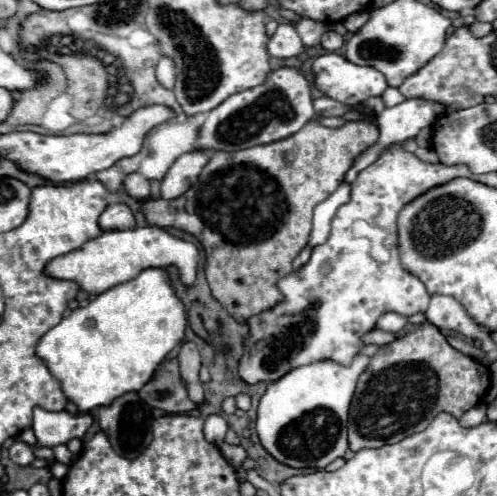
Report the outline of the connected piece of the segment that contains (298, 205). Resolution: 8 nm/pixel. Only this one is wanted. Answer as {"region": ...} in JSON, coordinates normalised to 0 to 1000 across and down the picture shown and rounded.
{"region":[[[722,214],[710,218],[726,230],[722,242],[702,242],[682,258],[654,258],[638,242],[622,242],[602,266],[581,278],[509,294],[473,306],[429,306],[425,323],[408,339],[400,367],[388,371],[364,399],[288,403],[284,423],[300,456],[360,460],[388,472],[412,500],[412,552],[429,597],[445,609],[461,637],[481,653],[497,649],[509,633],[545,625],[569,609],[557,569],[590,548],[590,524],[618,496],[626,472],[630,419],[650,407],[690,367],[694,347],[710,323],[738,302],[763,278],[763,258],[746,246],[746,230]]]}

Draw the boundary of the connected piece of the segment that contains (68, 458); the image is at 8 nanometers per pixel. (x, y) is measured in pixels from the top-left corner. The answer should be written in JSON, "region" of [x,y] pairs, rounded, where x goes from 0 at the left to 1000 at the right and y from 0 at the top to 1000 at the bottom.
{"region":[[[131,895],[111,899],[111,903],[107,903],[107,915],[111,915],[111,927],[115,927],[115,931],[135,935],[135,940],[139,940],[139,935],[151,927],[151,915],[143,915],[143,911],[139,911],[139,903],[135,903]]]}

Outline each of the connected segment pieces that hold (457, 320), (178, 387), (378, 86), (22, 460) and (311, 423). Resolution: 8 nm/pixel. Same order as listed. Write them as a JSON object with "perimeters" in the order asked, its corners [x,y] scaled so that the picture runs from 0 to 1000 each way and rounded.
{"perimeters":[[[[875,593],[867,601],[867,613],[855,637],[863,649],[871,649],[887,665],[911,665],[952,685],[968,681],[968,657],[944,641],[936,621],[911,597]]],[[[332,722],[320,734],[304,770],[296,770],[280,786],[280,798],[304,823],[332,827],[336,835],[372,835],[372,831],[384,831],[408,819],[376,802],[376,786],[360,758],[360,734],[356,726],[340,726],[340,722]]],[[[674,105],[650,109],[630,121],[630,153],[634,153],[638,181],[646,181],[654,194],[662,194],[694,214],[714,214],[714,210],[734,206],[746,194],[767,194],[779,177],[779,161],[763,141],[755,141],[746,133],[718,133]]],[[[34,887],[34,891],[18,903],[18,919],[22,919],[22,927],[26,927],[30,935],[38,935],[38,940],[58,940],[58,935],[70,927],[62,899],[50,895],[50,891],[42,891],[42,887]]],[[[718,714],[702,738],[646,726],[590,742],[537,778],[517,823],[517,875],[529,903],[565,935],[590,944],[654,944],[690,919],[698,895],[698,839],[718,762],[742,734],[742,718]]]]}

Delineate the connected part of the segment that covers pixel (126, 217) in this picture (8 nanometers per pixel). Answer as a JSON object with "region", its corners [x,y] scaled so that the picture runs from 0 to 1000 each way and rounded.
{"region":[[[219,411],[199,440],[203,464],[260,464],[272,460],[272,435],[252,411]]]}

